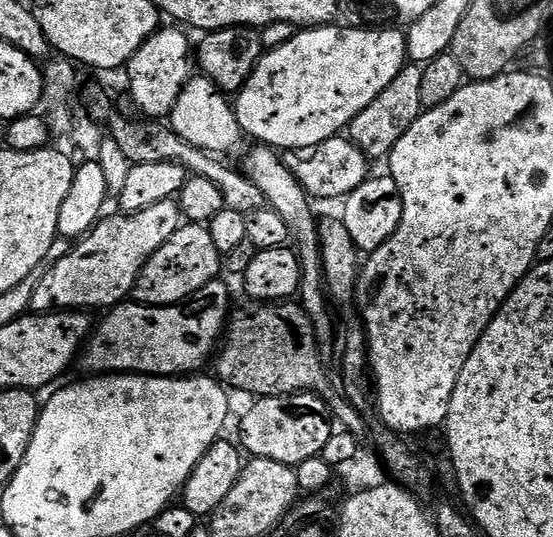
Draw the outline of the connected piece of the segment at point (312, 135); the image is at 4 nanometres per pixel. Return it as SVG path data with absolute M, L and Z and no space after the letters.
M328 23L304 28L283 46L264 52L253 75L249 75L245 87L239 90L233 101L235 118L248 138L256 137L256 142L276 151L314 149L325 143L325 139L340 136L350 126L351 120L361 115L361 111L365 111L365 107L369 107L369 103L373 103L373 99L377 99L377 95L381 95L381 91L385 91L385 87L389 87L408 64L404 30L390 27L338 29L337 26Z

